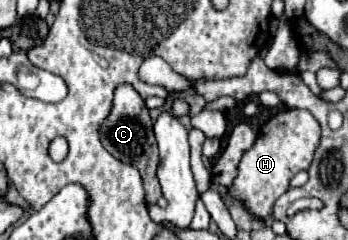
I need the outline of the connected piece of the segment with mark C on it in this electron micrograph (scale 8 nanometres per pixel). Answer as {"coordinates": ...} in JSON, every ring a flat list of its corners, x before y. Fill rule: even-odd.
{"coordinates":[[123,84,115,90,113,110,101,126,101,142,117,160,121,160,125,164,131,164,141,172,147,204,157,204,157,200,161,198,161,186,157,184,159,154,157,154,157,148,153,148,155,146,155,136,153,136,153,128,151,128,151,118,149,118,149,110,145,108,139,94,127,84],[153,156,157,156,157,160,153,160]]}

